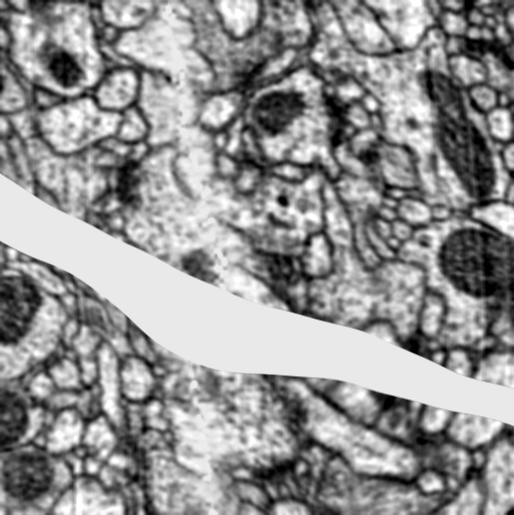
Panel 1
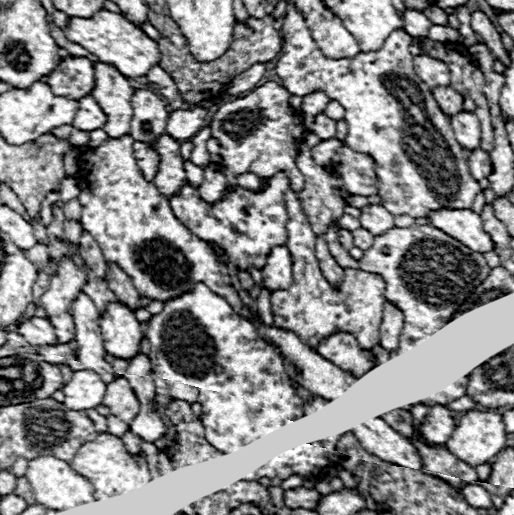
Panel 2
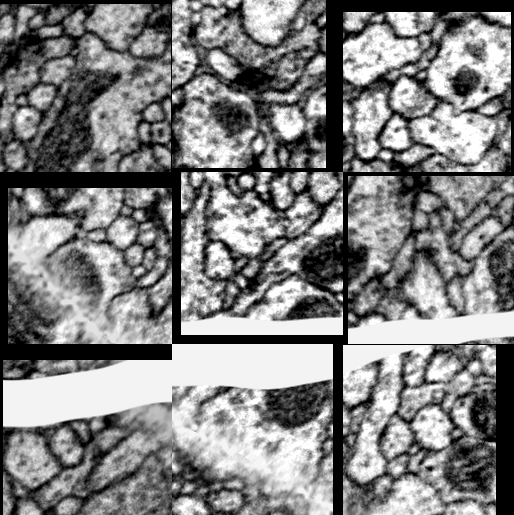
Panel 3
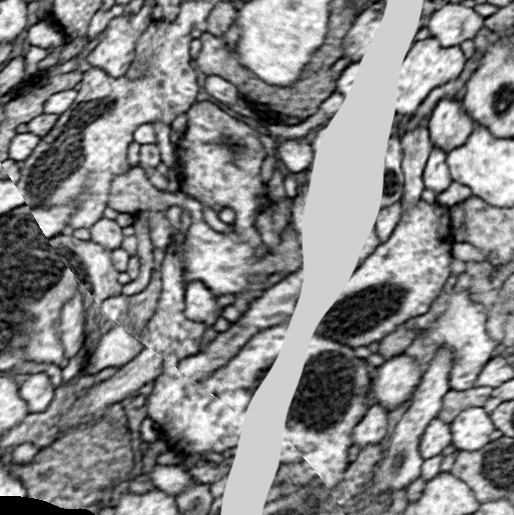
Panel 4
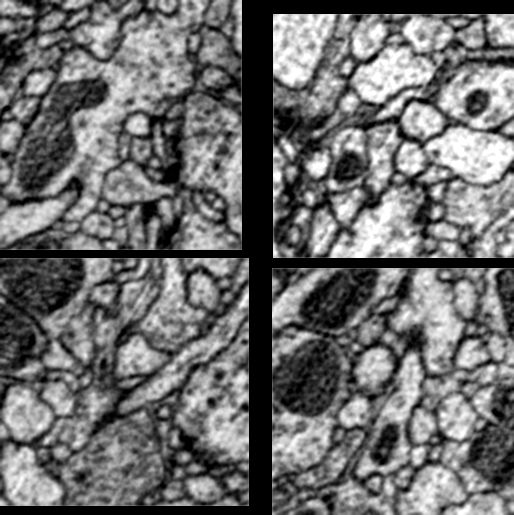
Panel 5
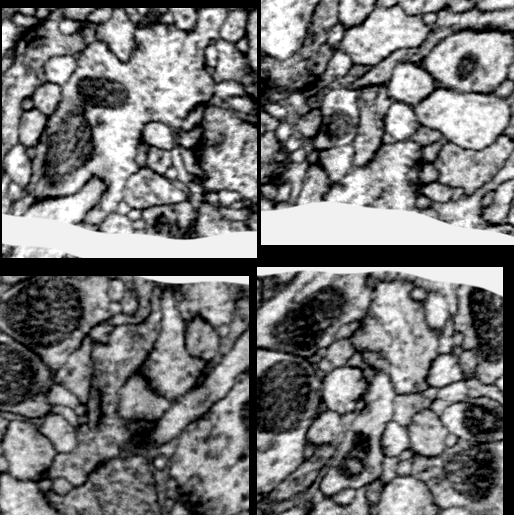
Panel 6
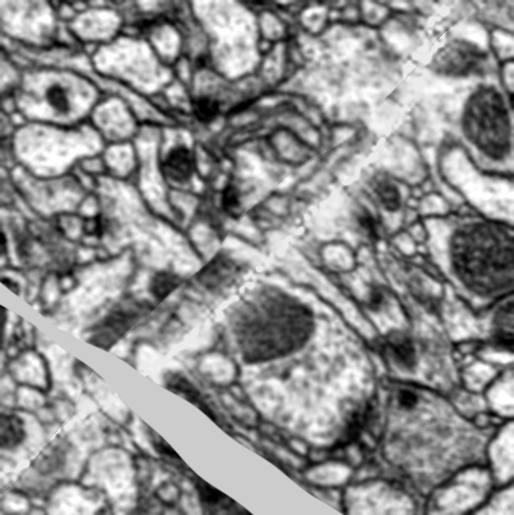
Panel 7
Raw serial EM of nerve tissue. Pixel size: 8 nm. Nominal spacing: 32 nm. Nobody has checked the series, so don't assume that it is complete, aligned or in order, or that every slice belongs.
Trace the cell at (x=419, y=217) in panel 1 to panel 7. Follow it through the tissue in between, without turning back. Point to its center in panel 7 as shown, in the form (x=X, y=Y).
(x=432, y=204)

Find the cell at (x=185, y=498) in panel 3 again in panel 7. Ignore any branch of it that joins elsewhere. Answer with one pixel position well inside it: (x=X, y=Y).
(x=332, y=473)

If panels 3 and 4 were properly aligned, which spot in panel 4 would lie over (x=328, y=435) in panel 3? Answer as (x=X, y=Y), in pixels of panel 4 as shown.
(x=355, y=438)

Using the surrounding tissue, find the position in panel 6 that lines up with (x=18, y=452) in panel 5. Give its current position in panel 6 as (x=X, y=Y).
(x=18, y=485)

